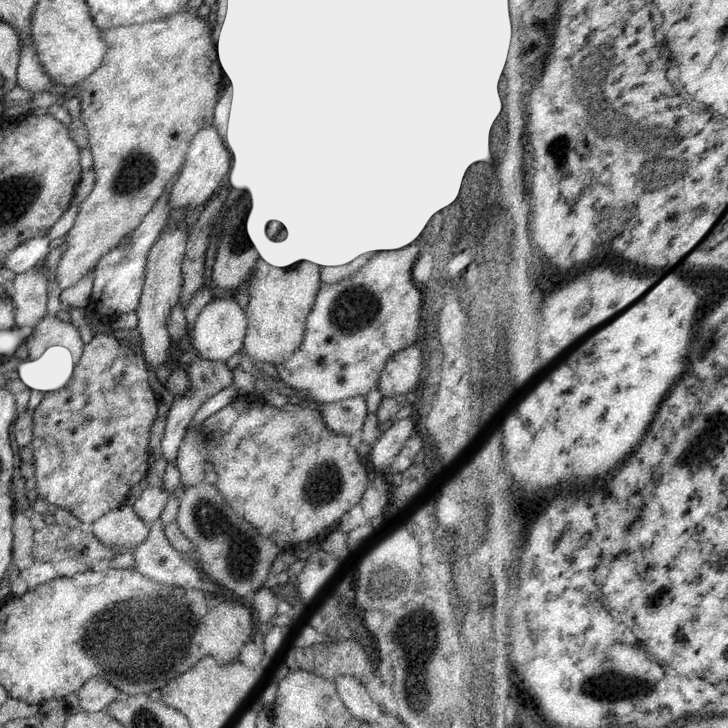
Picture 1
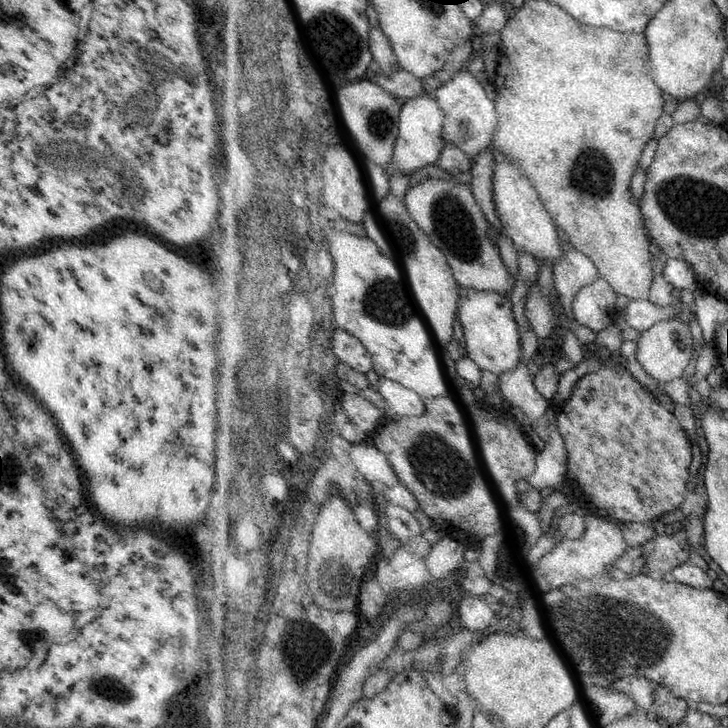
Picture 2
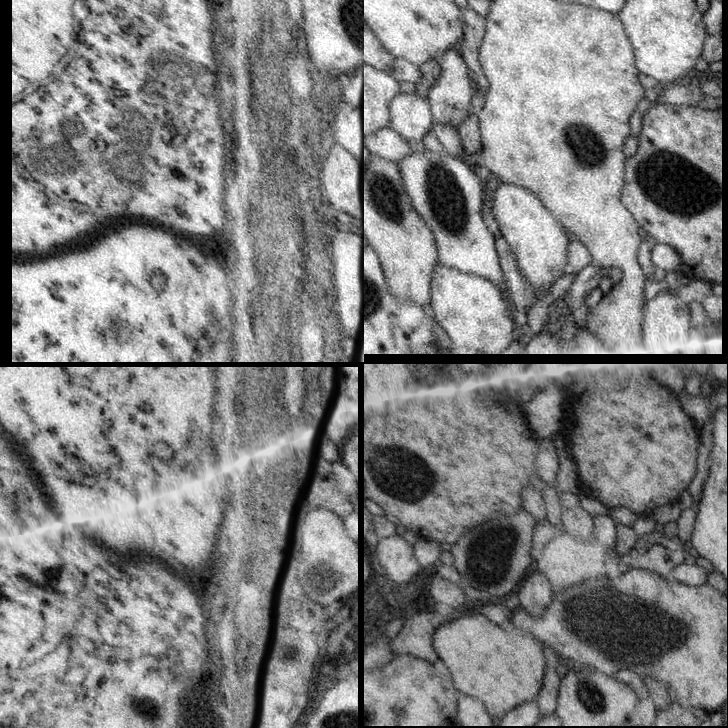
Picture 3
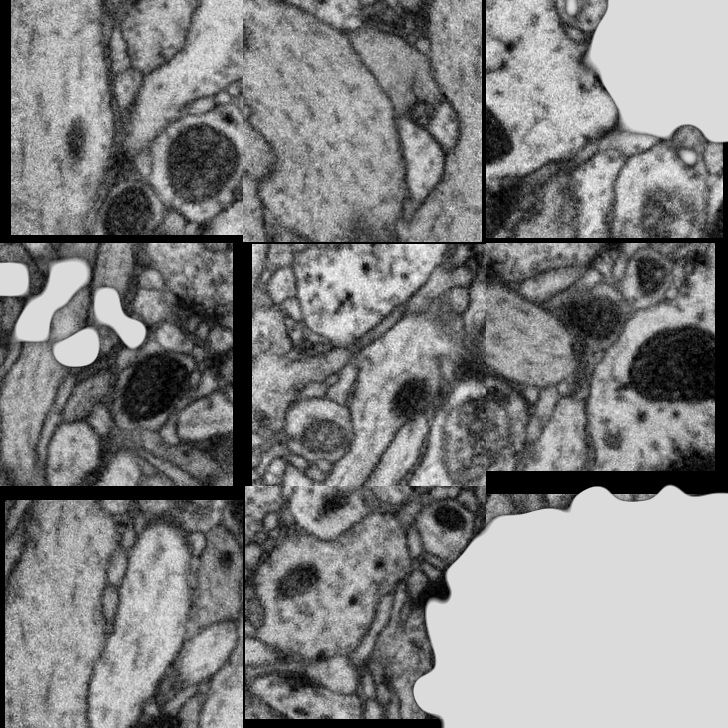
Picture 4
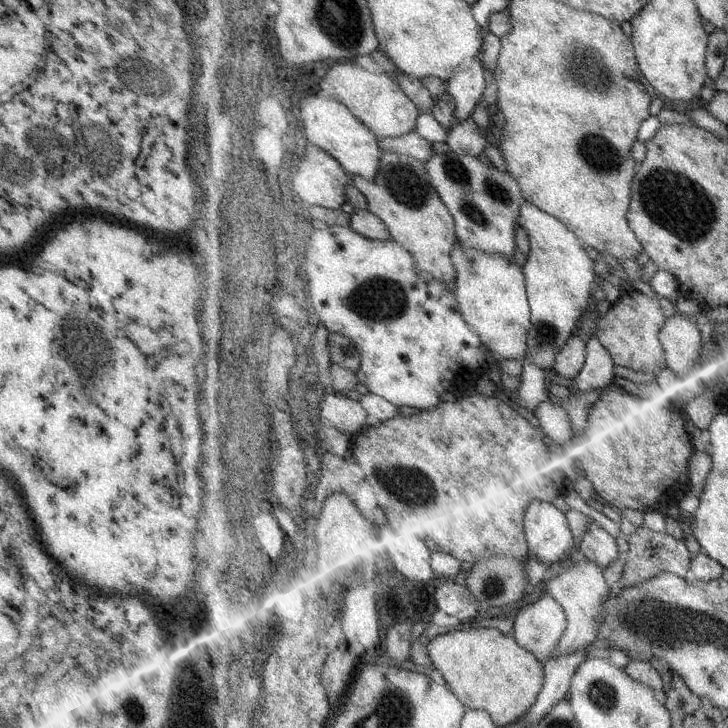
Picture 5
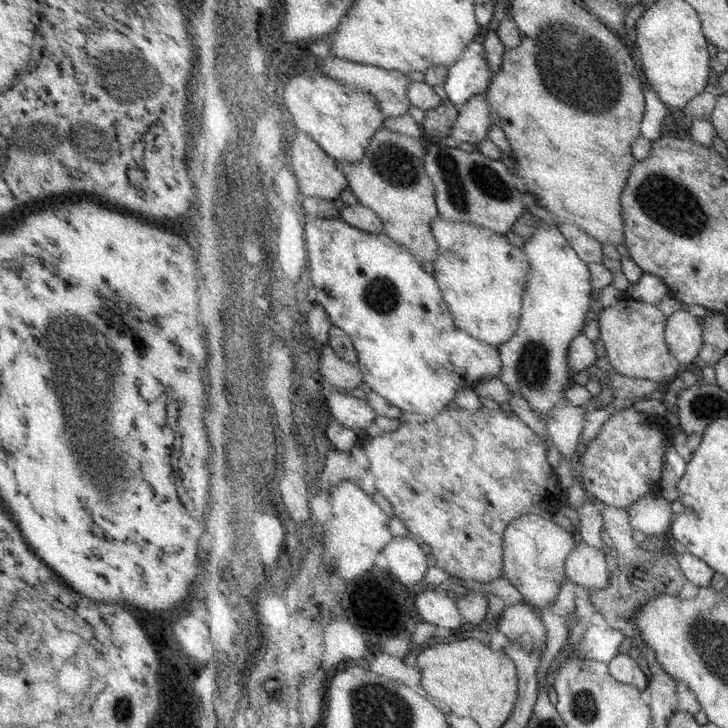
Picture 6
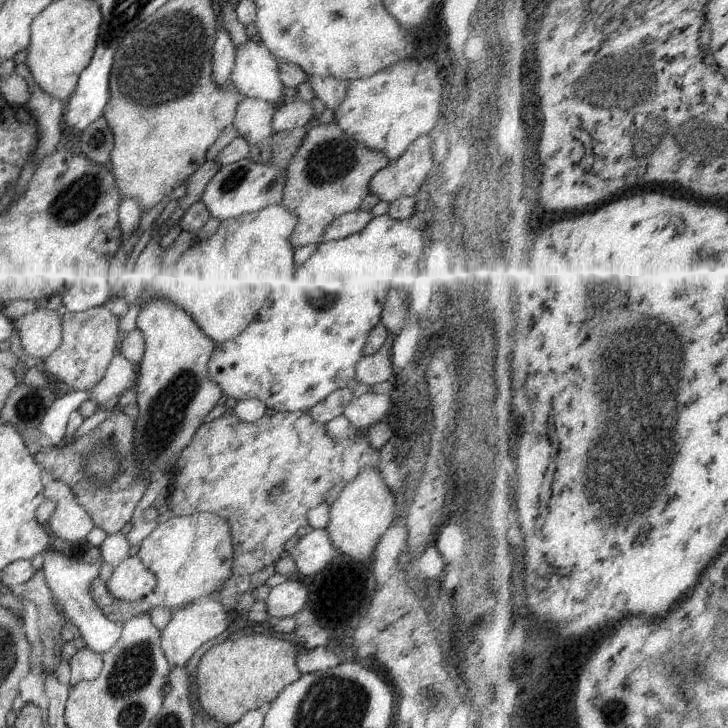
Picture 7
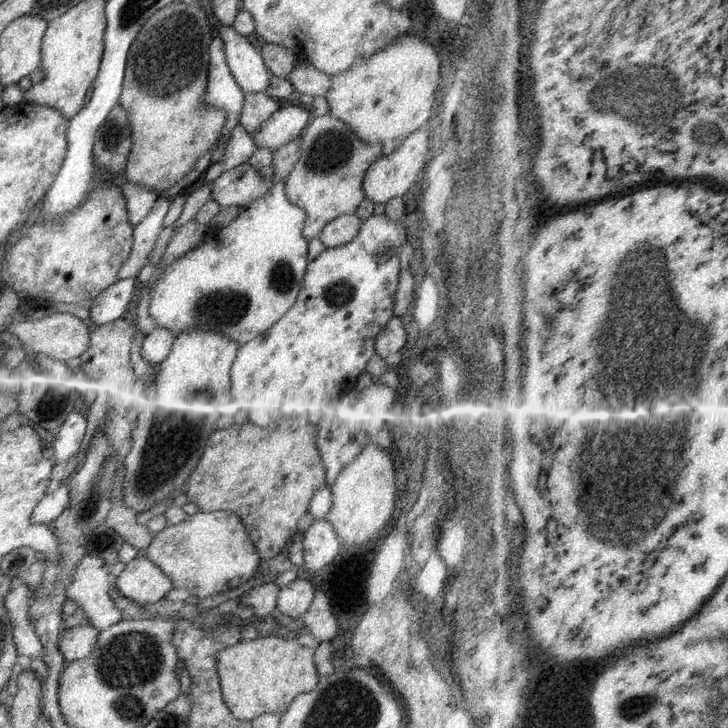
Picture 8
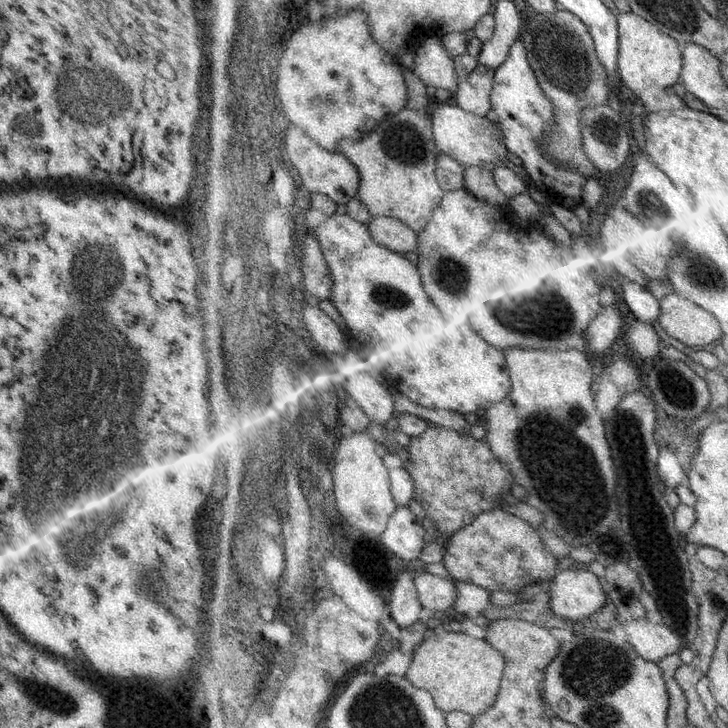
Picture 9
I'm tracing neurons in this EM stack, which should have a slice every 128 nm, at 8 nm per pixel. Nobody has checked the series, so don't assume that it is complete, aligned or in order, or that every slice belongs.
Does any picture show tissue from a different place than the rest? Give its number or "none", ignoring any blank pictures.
4

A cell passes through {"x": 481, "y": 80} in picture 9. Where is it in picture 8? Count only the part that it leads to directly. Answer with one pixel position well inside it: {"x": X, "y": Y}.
{"x": 255, "y": 107}

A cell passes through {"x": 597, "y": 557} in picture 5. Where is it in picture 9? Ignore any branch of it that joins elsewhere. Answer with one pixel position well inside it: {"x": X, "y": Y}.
{"x": 577, "y": 595}

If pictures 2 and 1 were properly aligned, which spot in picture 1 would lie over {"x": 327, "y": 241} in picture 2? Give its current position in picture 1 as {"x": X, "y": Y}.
{"x": 426, "y": 247}

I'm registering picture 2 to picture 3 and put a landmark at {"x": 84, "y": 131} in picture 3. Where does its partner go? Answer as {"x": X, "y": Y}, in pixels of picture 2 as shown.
{"x": 80, "y": 129}

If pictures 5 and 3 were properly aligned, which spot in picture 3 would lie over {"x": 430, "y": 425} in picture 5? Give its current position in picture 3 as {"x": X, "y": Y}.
{"x": 417, "y": 420}

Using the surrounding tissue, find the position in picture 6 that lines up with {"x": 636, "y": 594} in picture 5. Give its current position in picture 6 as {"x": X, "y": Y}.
{"x": 624, "y": 597}

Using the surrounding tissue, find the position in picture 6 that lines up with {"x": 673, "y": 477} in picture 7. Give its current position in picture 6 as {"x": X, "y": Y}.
{"x": 53, "y": 479}

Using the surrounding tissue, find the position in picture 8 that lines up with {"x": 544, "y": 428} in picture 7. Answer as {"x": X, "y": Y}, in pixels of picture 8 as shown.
{"x": 540, "y": 420}

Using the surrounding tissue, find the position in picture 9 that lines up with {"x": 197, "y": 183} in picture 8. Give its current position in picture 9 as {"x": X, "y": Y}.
{"x": 538, "y": 183}

